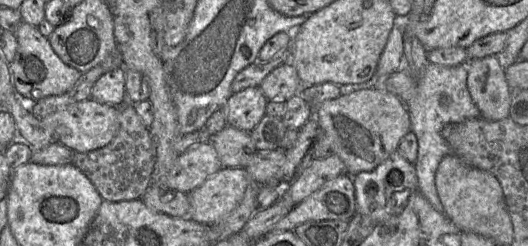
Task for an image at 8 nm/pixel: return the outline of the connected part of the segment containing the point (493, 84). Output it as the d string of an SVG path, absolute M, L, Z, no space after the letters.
M497 55L469 60L467 88L471 99L488 121L509 116L510 87L504 74L501 57Z

